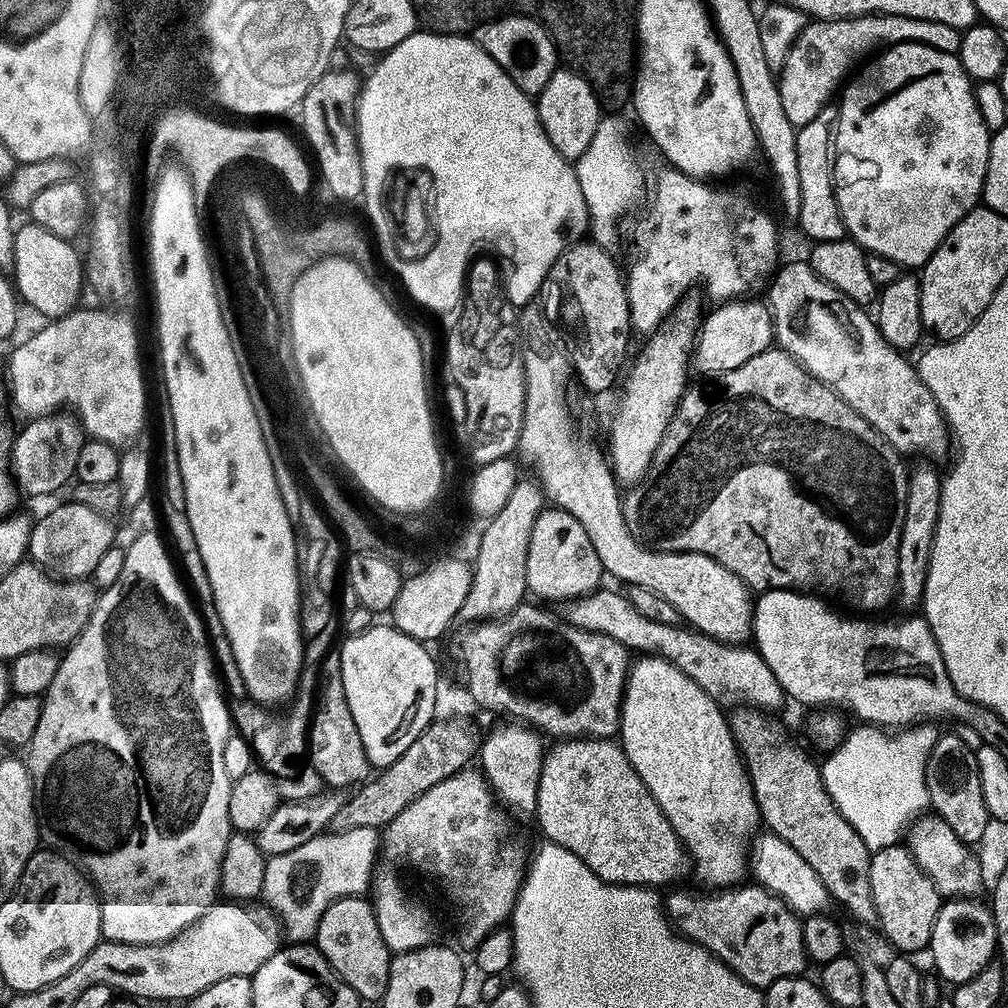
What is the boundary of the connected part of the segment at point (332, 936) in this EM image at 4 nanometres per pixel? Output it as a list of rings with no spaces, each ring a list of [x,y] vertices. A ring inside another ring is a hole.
[[[356,895],[334,901],[318,922],[314,944],[342,978],[342,982],[353,988],[361,1001],[379,1001],[383,997],[386,982],[390,978],[393,953],[383,940],[371,899]]]

